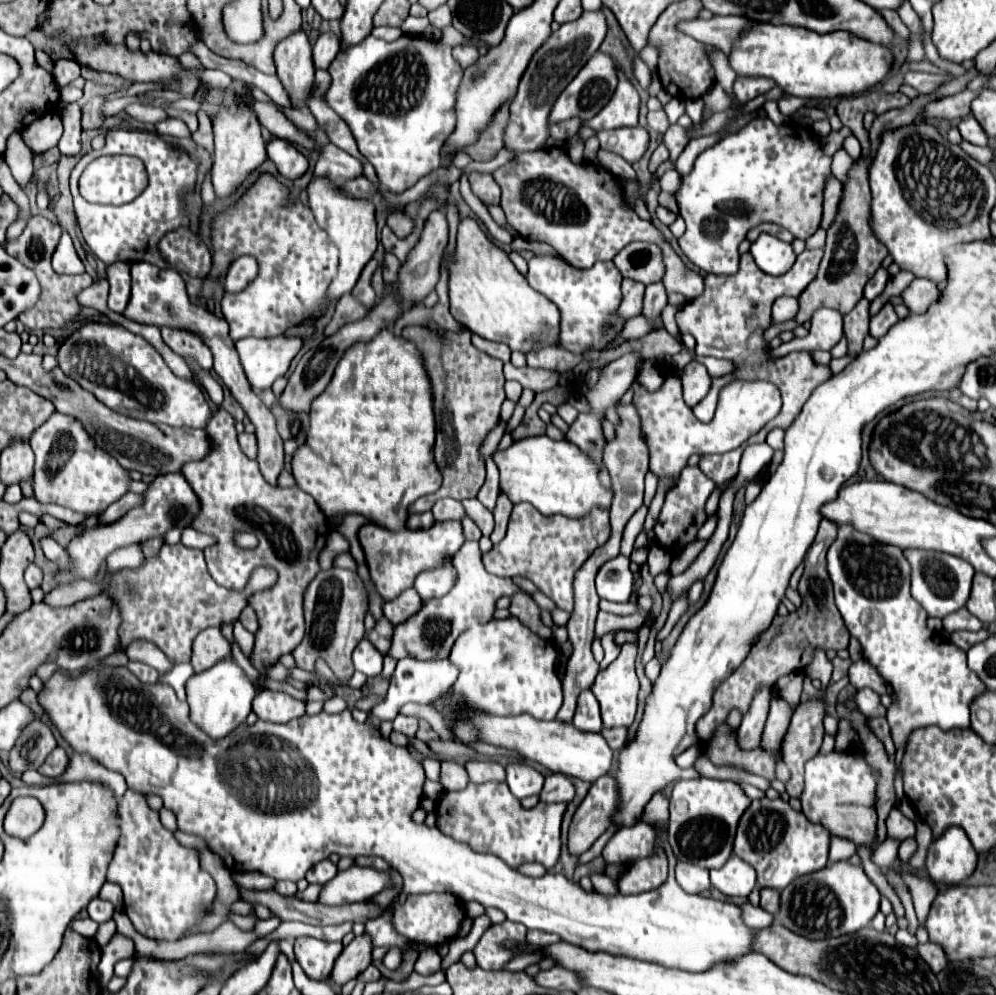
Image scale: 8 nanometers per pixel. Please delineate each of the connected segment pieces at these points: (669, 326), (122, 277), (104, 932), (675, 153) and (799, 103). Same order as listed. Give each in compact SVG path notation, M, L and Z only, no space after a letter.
M668 304L668 306L664 308L664 312L662 312L662 324L664 324L664 328L668 330L668 334L672 334L672 336L676 338L676 336L680 336L680 330L678 330L678 324L676 324L676 320L674 320L674 314L676 314L676 308Z
M118 262L108 266L108 282L110 282L108 308L112 312L122 312L130 298L130 264Z
M110 919L108 922L99 925L95 940L103 947L108 943L107 941L111 939L115 932L116 924L113 919Z
M678 124L670 126L668 132L664 134L664 146L666 146L670 152L669 159L672 162L676 162L680 156L680 152L682 152L684 146L688 144L688 136L686 136L686 134L688 134L688 130L686 130L686 128L680 128Z
M788 96L788 98L782 98L782 100L778 102L778 106L780 106L780 112L782 112L784 116L790 116L790 114L796 112L798 108L806 106L806 100L804 100L804 98L796 98L796 96Z

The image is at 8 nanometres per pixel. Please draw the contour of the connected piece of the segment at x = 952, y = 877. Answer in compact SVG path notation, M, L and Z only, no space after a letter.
M950 826L946 828L946 832L938 838L932 840L932 844L928 846L928 854L926 854L926 872L930 874L930 878L934 882L944 882L944 884L958 884L960 880L968 878L974 868L976 868L976 860L978 854L972 848L966 832L960 826Z

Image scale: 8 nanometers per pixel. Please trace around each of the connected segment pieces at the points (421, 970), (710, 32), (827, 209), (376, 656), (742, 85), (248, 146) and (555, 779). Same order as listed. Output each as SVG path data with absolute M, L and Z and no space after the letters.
M426 948L426 950L420 952L414 970L422 976L430 976L430 974L440 970L440 962L442 962L442 958L438 956L438 952L434 948Z
M714 16L710 20L694 18L694 20L682 20L678 22L678 30L682 34L688 34L696 38L702 44L712 44L724 50L724 54L730 52L734 38L746 28L750 20L742 16Z
M832 178L826 184L826 192L824 192L824 216L822 216L822 228L830 228L830 224L834 224L834 216L838 214L838 204L842 202L842 184Z
M366 638L356 646L352 654L352 662L354 662L354 668L366 674L368 678L378 676L382 672L382 654Z
M736 78L734 82L734 96L738 102L746 104L750 100L754 100L760 94L766 94L768 90L772 90L776 84L768 78Z
M202 104L202 108L208 114L214 114L212 126L214 126L214 166L212 166L212 186L218 198L226 198L234 194L246 176L256 170L264 160L266 160L266 142L260 136L260 124L250 112L250 106L232 106L232 108L222 108L222 106L212 106L212 104Z
M552 774L546 778L544 788L540 792L540 802L564 802L568 804L574 798L574 786L566 780L566 776L562 774Z

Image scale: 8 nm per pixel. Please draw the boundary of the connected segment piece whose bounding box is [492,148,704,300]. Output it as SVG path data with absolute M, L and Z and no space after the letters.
M548 148L518 154L516 160L498 168L494 180L502 188L502 210L516 232L530 242L550 244L574 268L590 268L598 260L612 260L630 242L652 242L662 250L666 266L666 292L680 292L694 300L704 292L704 276L684 266L664 234L650 222L624 206L618 178L602 166L576 166L562 150L548 152Z

